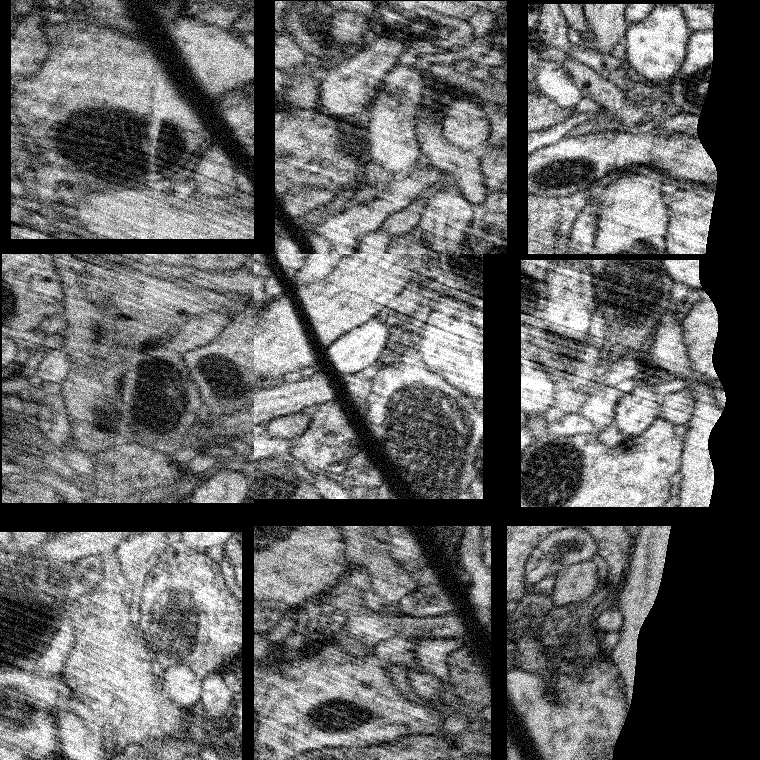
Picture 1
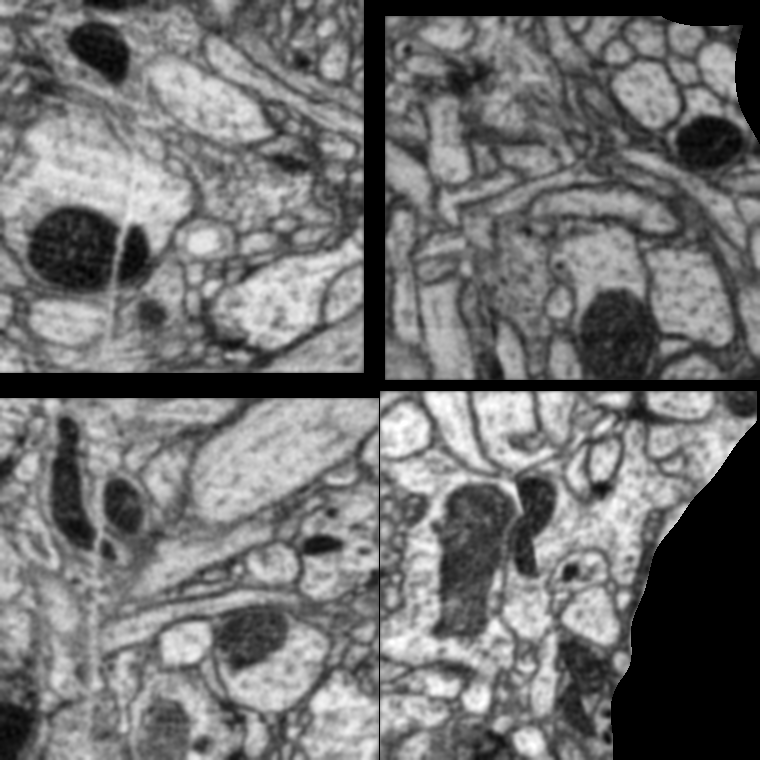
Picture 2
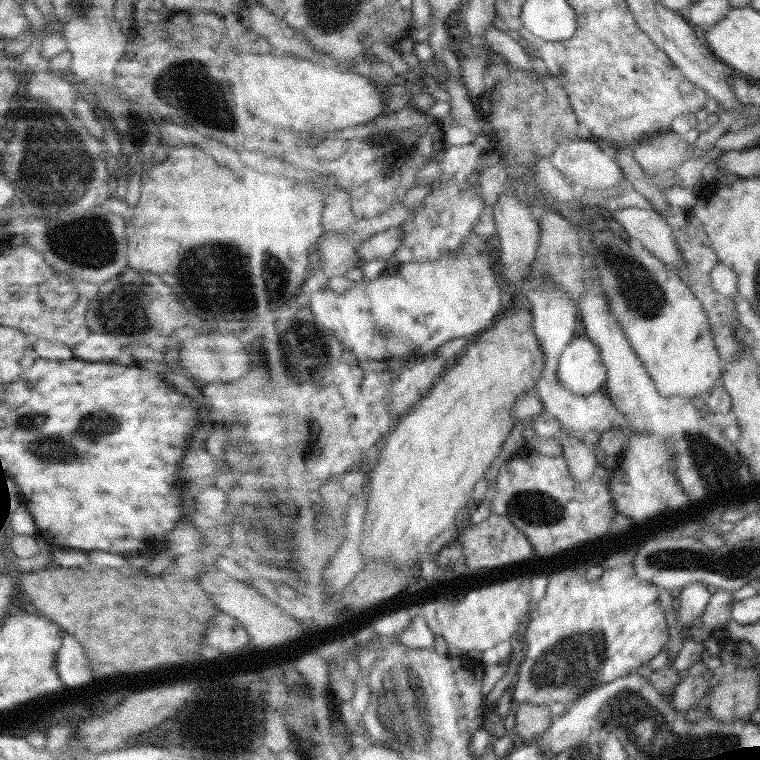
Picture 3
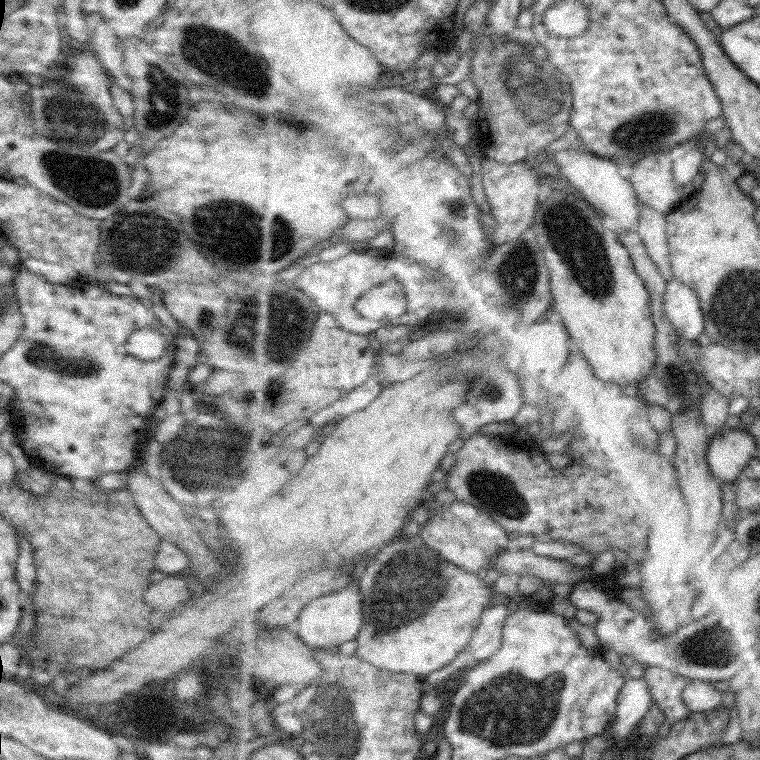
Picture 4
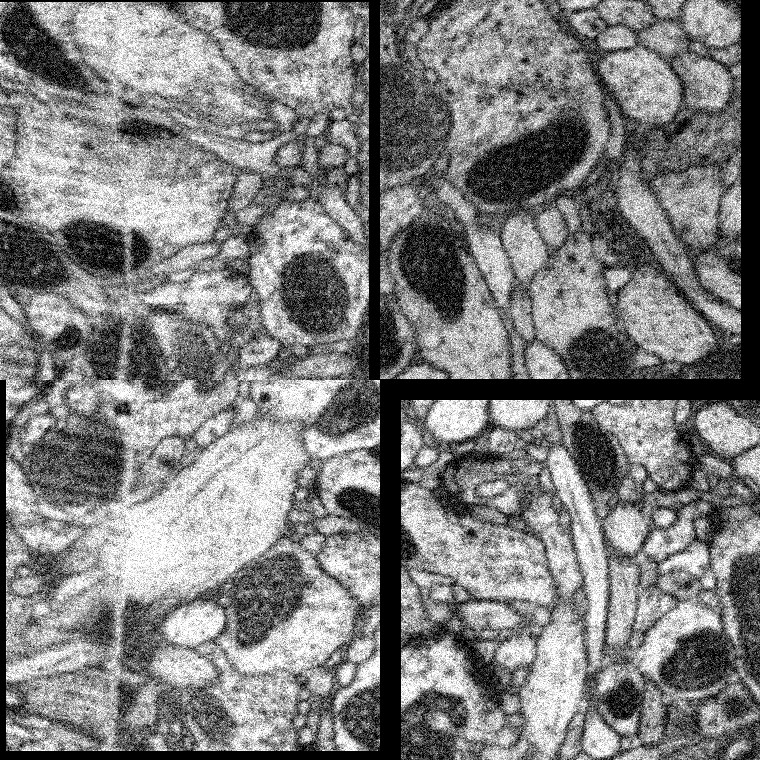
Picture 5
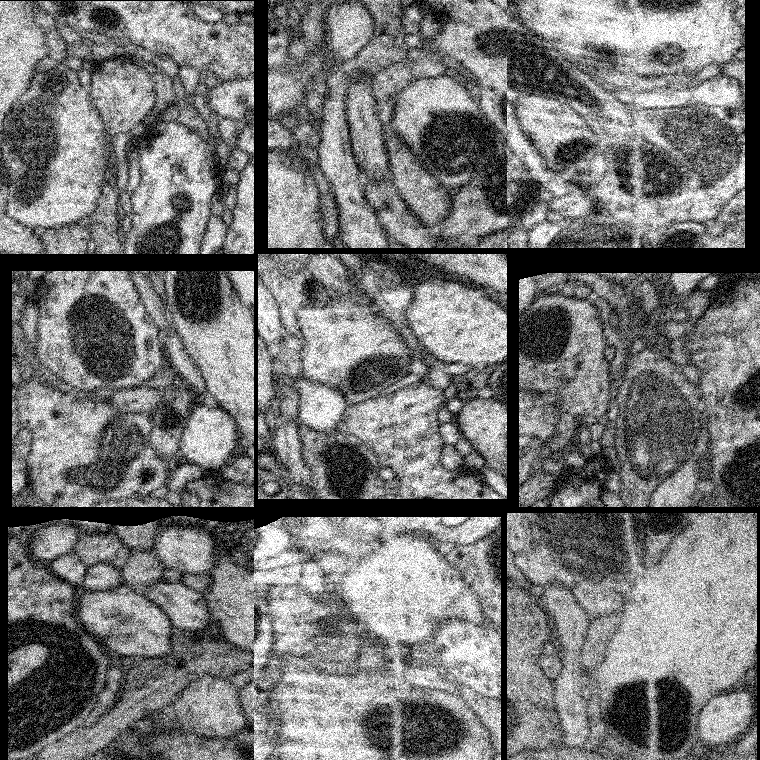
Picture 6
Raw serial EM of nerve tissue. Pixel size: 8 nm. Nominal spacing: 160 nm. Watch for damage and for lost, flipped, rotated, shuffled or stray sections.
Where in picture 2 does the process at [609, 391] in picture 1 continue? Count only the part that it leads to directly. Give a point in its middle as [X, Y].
[576, 471]

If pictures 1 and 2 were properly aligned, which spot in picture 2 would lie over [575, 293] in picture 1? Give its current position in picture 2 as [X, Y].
[568, 333]

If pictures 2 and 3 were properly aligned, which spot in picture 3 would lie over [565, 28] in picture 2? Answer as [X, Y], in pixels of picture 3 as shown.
[655, 3]

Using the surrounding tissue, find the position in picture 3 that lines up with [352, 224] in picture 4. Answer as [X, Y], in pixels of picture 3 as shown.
[341, 249]

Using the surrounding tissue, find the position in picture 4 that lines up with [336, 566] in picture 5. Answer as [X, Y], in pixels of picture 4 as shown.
[461, 555]

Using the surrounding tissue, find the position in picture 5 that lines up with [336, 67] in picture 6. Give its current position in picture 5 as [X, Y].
[601, 592]

